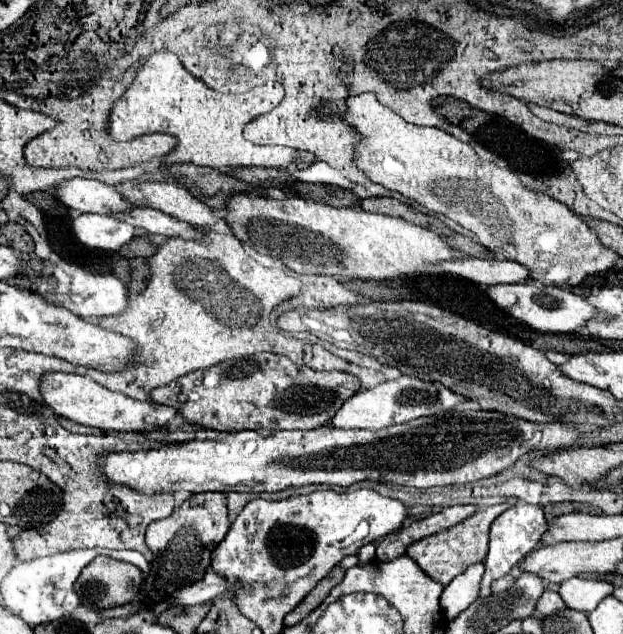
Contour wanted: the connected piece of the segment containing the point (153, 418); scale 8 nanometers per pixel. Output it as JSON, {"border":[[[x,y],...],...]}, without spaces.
{"border":[[[45,373],[41,381],[41,395],[47,405],[61,417],[67,417],[75,423],[97,427],[101,431],[153,431],[153,429],[167,429],[169,423],[177,417],[177,409],[159,405],[159,403],[143,403],[123,393],[115,393],[105,389],[103,385],[95,383],[89,377],[81,375],[67,375],[67,373]]]}

